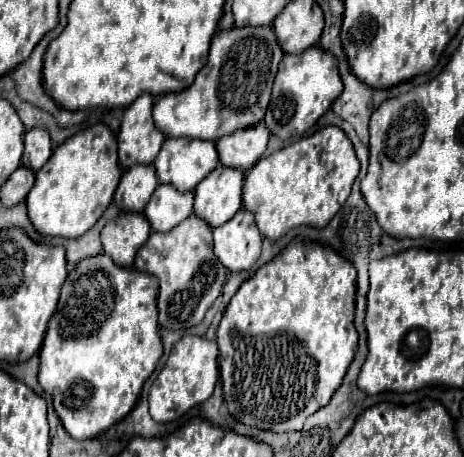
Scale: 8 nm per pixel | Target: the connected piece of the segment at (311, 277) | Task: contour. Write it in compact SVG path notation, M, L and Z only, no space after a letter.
M294 239L270 263L246 279L230 299L218 327L220 377L228 411L244 425L276 433L300 431L302 423L328 405L358 351L354 327L356 271L332 247Z

